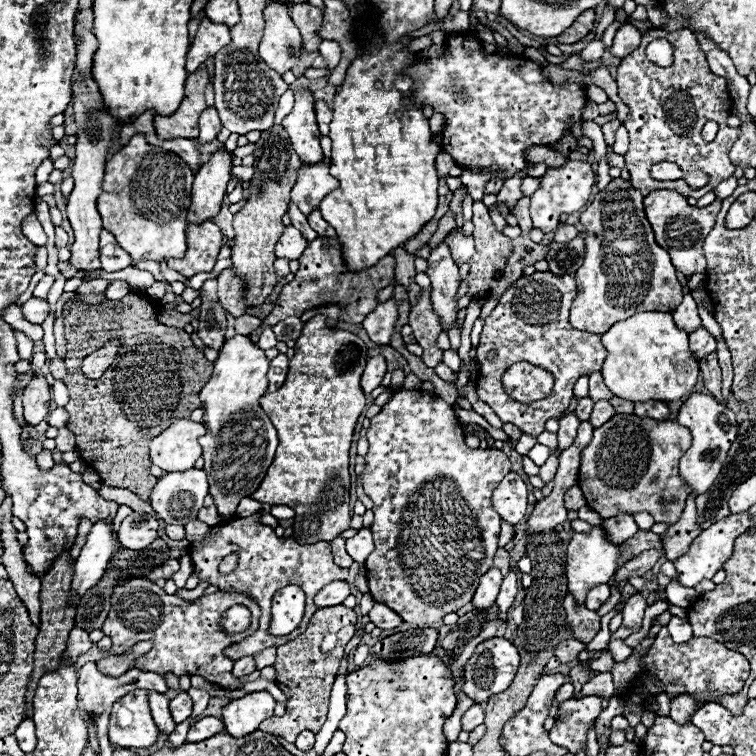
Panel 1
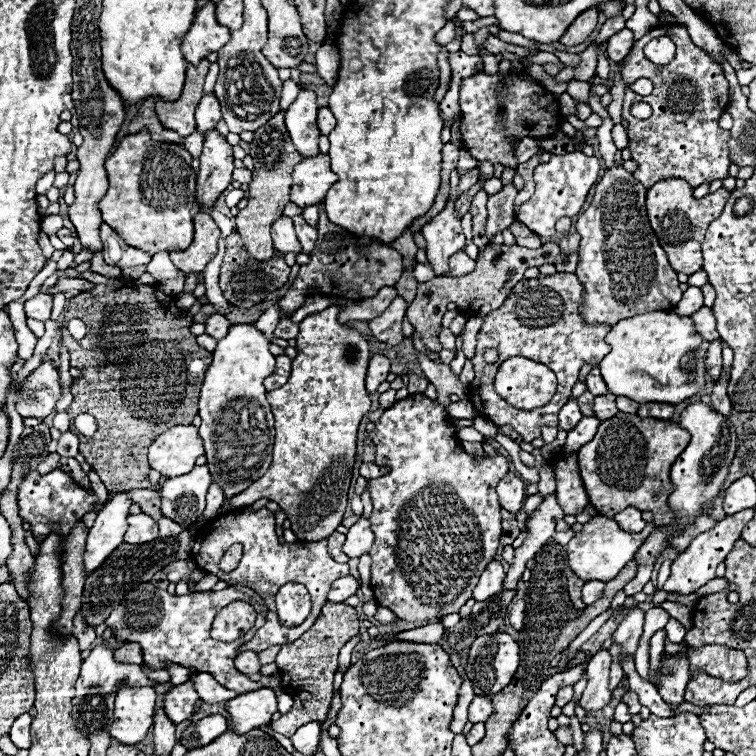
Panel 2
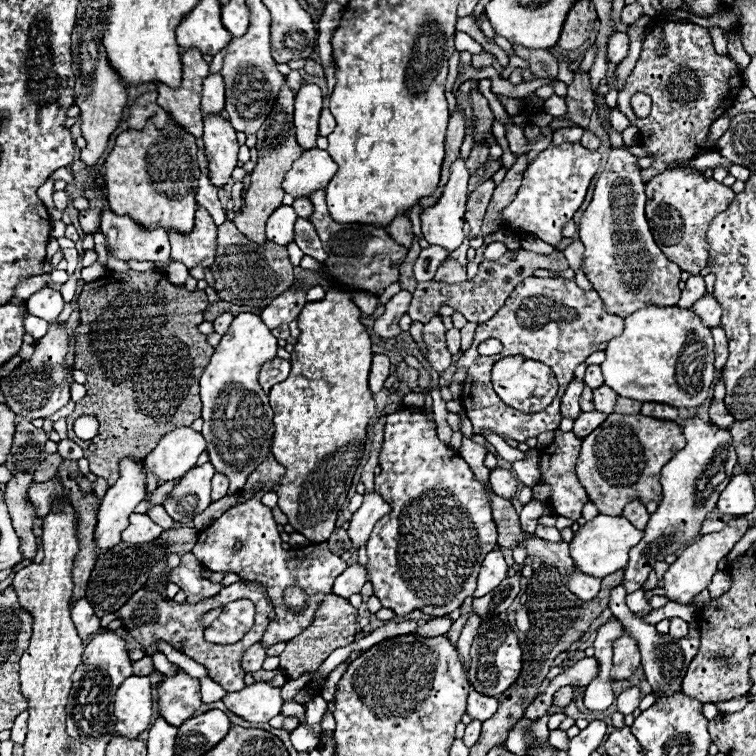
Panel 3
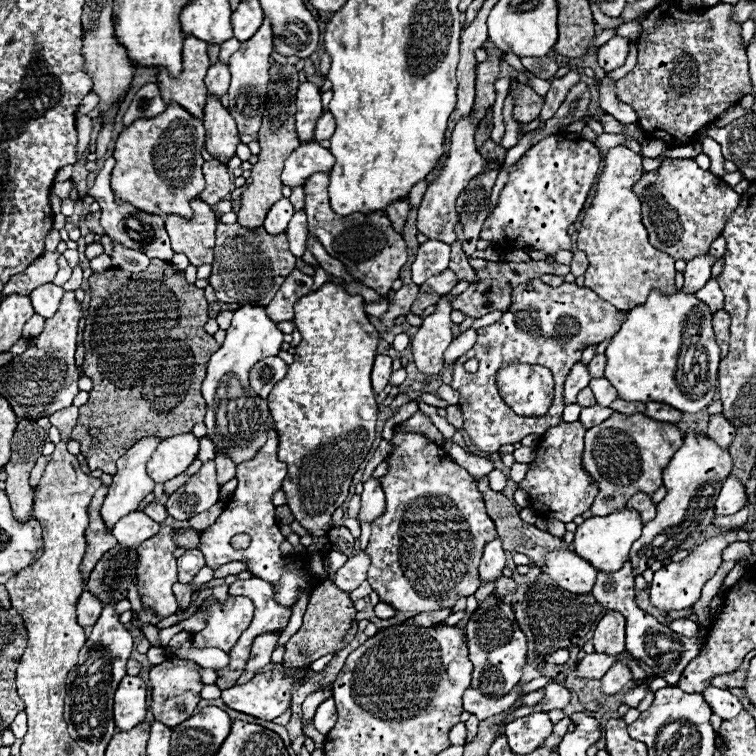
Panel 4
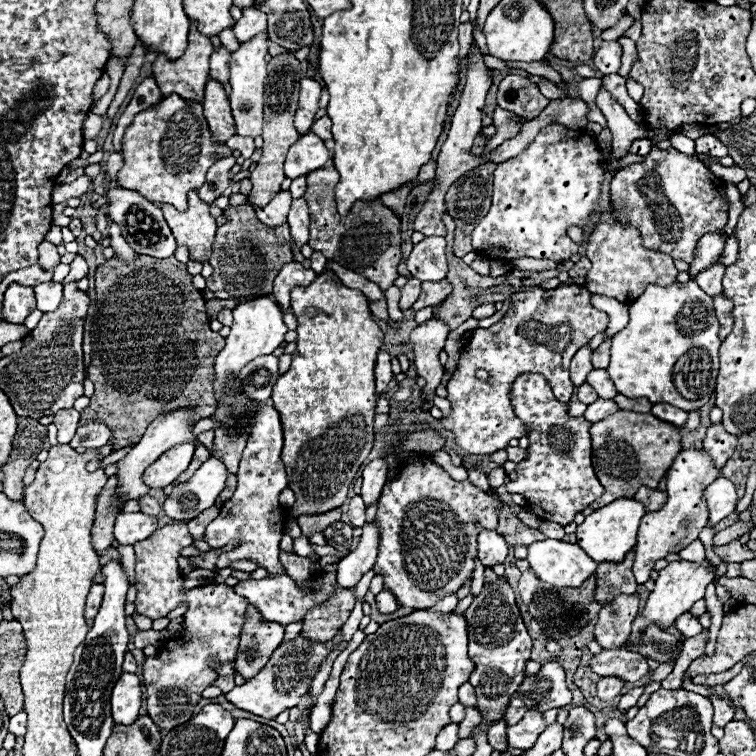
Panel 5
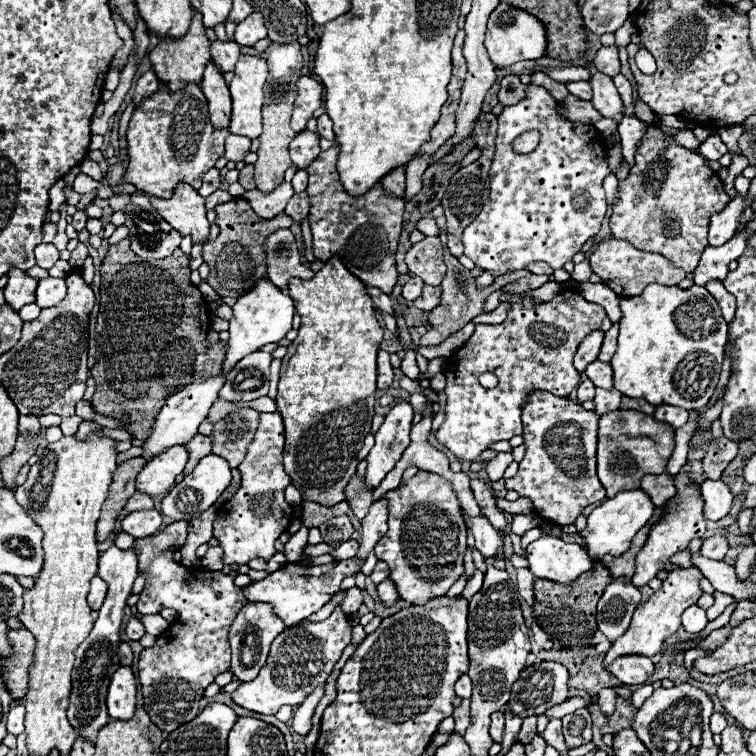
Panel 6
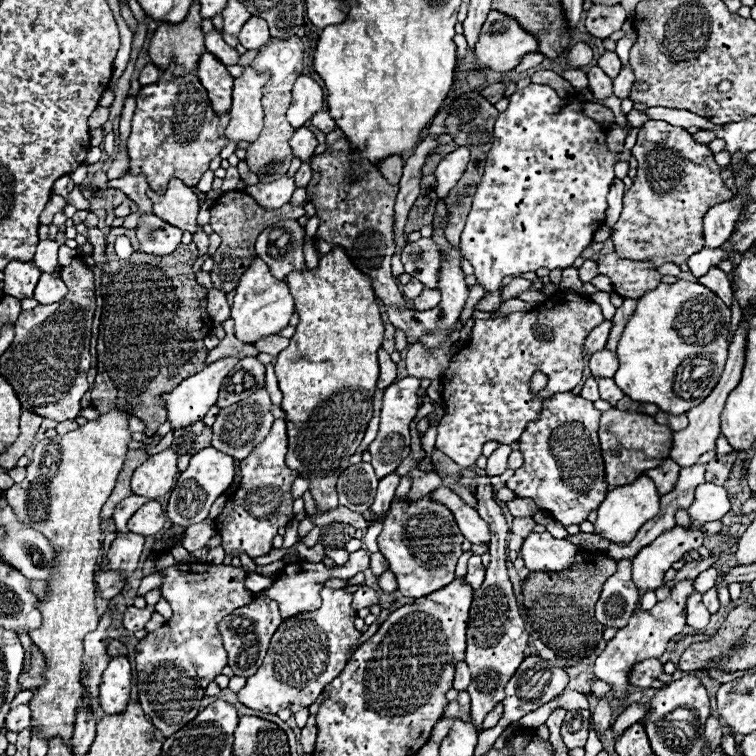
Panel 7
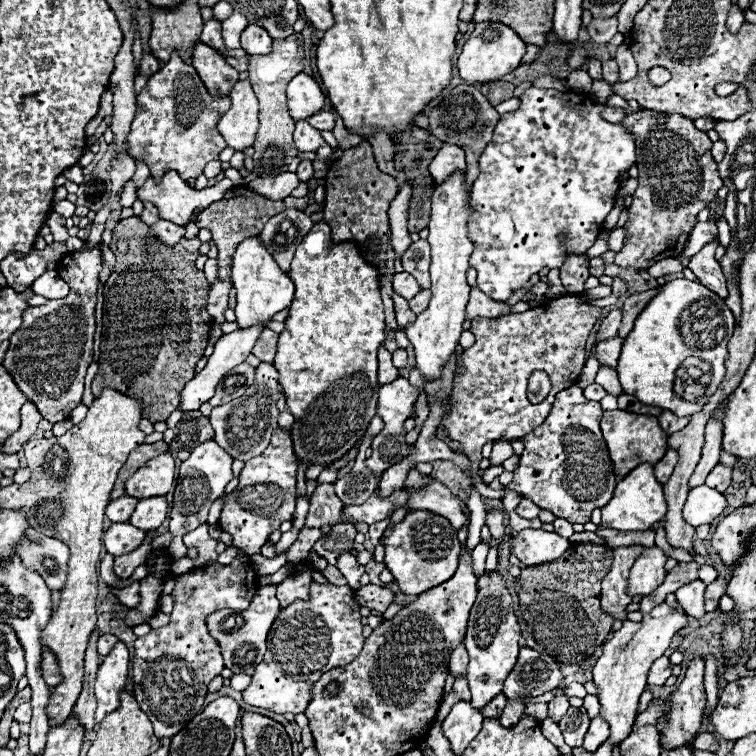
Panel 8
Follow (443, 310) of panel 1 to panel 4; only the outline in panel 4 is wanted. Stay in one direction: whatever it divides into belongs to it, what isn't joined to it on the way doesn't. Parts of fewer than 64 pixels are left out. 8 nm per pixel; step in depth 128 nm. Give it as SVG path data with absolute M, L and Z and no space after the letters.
M470 112L468 116L464 116L462 120L458 120L458 124L454 126L454 132L450 136L450 150L446 156L446 164L438 170L436 180L428 186L422 204L418 208L418 220L416 220L416 228L420 234L428 236L428 238L440 238L442 242L452 244L456 240L454 234L454 224L458 222L458 212L456 212L456 198L460 194L460 190L464 190L464 186L468 184L468 178L474 178L476 174L480 174L484 170L484 166L488 164L474 148L474 132L472 128L466 126L474 126L474 112Z

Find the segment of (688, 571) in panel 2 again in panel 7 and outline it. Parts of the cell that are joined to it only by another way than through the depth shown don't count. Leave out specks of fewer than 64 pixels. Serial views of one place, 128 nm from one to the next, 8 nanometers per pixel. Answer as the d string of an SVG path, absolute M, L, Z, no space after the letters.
M678 582L672 590L670 590L670 596L662 602L658 602L652 610L644 612L644 610L638 610L630 622L620 628L616 632L616 636L612 640L608 640L604 652L596 658L596 664L594 664L594 676L602 682L606 682L610 688L612 688L612 694L614 698L618 700L618 706L622 706L622 702L628 698L628 686L630 686L630 672L632 668L642 662L642 660L648 660L648 658L658 658L666 652L666 646L670 642L672 636L680 634L686 626L686 598L688 594L692 594L692 582Z

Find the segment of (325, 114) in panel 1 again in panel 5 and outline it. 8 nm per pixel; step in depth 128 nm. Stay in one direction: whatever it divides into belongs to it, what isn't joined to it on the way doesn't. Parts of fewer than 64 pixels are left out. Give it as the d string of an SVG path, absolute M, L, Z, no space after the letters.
M322 116L320 120L316 120L316 122L312 124L312 132L314 132L316 136L320 136L322 140L330 140L330 138L332 138L330 128L332 128L332 122L330 122L328 116Z

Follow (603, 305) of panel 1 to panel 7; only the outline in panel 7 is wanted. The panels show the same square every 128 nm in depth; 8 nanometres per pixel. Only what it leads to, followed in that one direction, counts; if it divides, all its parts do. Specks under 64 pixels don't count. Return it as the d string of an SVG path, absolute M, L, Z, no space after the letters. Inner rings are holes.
M598 66L588 70L590 90L594 92L594 98L606 98L612 96L612 78L608 78ZM616 252L600 258L598 270L612 280L614 292L624 298L642 298L646 292L654 290L662 278L650 262L624 260L618 258Z

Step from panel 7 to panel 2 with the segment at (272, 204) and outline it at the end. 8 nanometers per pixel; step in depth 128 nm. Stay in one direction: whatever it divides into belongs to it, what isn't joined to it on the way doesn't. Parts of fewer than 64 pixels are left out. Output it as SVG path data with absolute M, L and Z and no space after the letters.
M280 216L274 224L272 224L272 240L274 240L274 248L280 252L300 252L300 242L296 240L296 232L292 228L292 220L288 216Z

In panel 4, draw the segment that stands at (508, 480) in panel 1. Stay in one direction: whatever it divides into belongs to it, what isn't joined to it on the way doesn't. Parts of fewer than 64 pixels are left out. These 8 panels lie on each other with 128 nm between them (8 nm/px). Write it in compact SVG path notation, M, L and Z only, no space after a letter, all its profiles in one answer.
M492 470L492 472L488 474L488 480L490 480L490 488L492 488L492 490L502 492L502 490L504 490L504 486L506 486L508 476L506 476L504 472L500 472L500 470Z

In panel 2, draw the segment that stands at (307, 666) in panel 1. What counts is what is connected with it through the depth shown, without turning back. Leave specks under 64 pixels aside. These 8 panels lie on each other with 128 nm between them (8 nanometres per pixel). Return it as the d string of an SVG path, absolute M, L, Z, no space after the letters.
M326 602L314 626L308 632L304 632L296 642L282 646L280 654L276 656L276 664L280 668L282 688L284 692L292 694L294 706L280 720L270 722L272 730L290 738L300 726L312 720L322 722L326 718L332 700L332 678L338 668L338 652L348 640L352 640L358 634L358 630L360 630L360 620L352 606L344 602Z

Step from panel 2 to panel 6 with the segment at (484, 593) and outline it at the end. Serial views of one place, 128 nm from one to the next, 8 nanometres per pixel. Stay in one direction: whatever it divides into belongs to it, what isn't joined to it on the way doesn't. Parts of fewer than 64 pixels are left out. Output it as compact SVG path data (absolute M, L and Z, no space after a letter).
M464 512L464 522L466 522L466 530L474 536L476 548L482 552L482 556L492 558L492 554L496 554L496 550L502 546L502 538L498 530L484 516L472 518Z

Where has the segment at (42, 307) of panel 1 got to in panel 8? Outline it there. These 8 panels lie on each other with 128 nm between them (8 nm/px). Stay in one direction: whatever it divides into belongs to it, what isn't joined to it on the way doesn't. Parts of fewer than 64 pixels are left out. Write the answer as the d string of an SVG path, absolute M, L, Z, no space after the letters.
M48 270L40 278L36 278L36 282L32 282L32 290L48 300L58 300L68 296L68 284L58 276L56 270Z

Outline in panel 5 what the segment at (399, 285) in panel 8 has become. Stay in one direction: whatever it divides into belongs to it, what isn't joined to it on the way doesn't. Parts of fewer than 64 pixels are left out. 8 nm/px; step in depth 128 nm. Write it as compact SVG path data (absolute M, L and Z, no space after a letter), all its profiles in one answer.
M410 278L410 280L408 280L408 284L406 284L406 286L402 286L400 290L402 290L400 308L402 308L402 310L406 310L406 308L410 308L410 306L416 302L416 298L420 296L420 280Z

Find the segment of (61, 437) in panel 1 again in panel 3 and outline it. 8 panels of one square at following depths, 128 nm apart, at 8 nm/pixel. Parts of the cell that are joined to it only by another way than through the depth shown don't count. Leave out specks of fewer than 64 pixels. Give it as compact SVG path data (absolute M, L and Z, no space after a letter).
M66 438L66 440L60 440L58 442L58 454L64 460L78 460L78 458L82 458L82 448Z

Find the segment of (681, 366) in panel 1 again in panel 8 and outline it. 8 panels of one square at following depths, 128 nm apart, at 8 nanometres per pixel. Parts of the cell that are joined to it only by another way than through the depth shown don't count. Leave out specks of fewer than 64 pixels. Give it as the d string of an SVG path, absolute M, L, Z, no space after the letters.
M686 278L666 282L656 298L652 298L652 302L640 312L640 318L636 318L632 332L624 338L622 354L616 366L624 394L632 394L644 404L672 410L676 416L696 414L702 406L686 402L674 394L674 372L688 356L698 356L712 366L710 394L714 394L726 374L724 362L728 358L728 340L732 332L734 316L720 296L712 294L712 290L708 290L700 282Z

